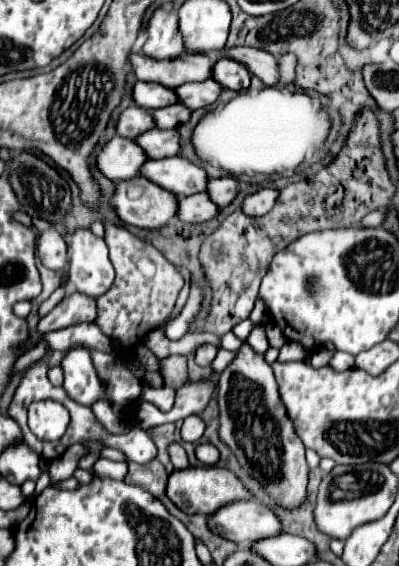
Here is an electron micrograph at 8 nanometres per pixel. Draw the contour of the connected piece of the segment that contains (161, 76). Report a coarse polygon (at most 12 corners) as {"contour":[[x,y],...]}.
{"contour":[[131,55],[139,81],[179,87],[211,79],[209,55]]}

